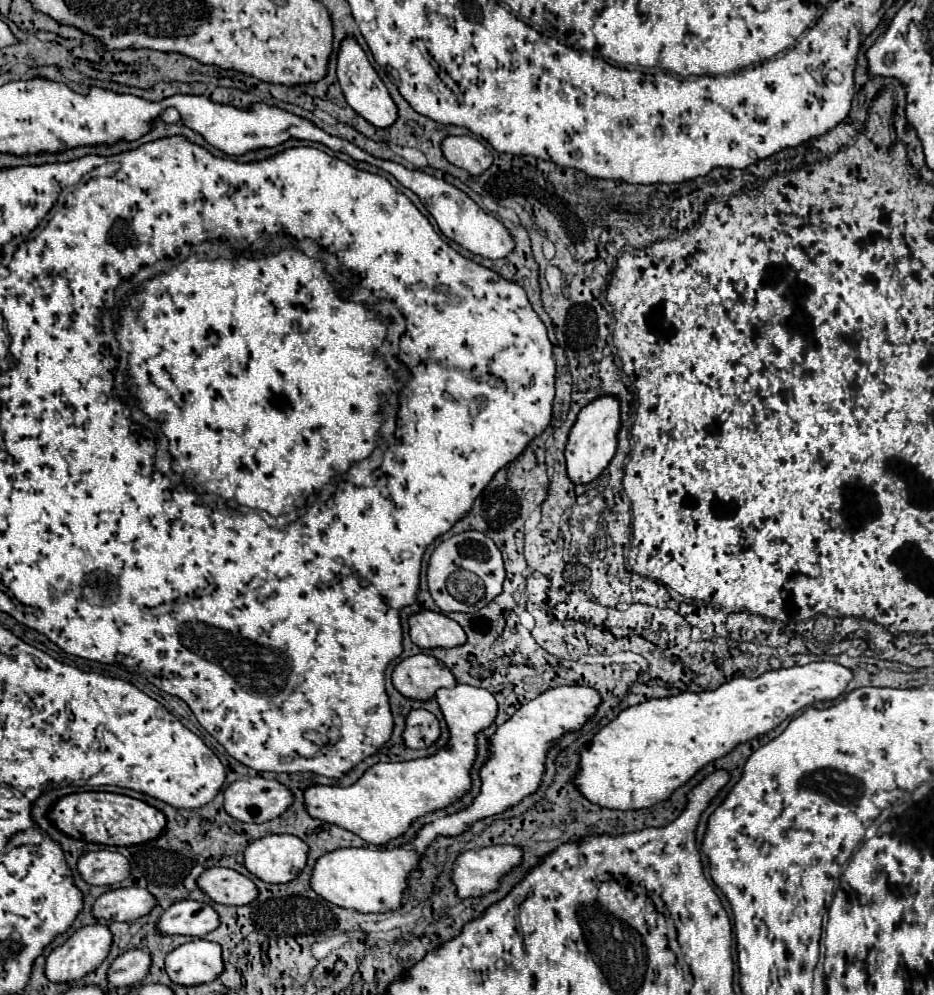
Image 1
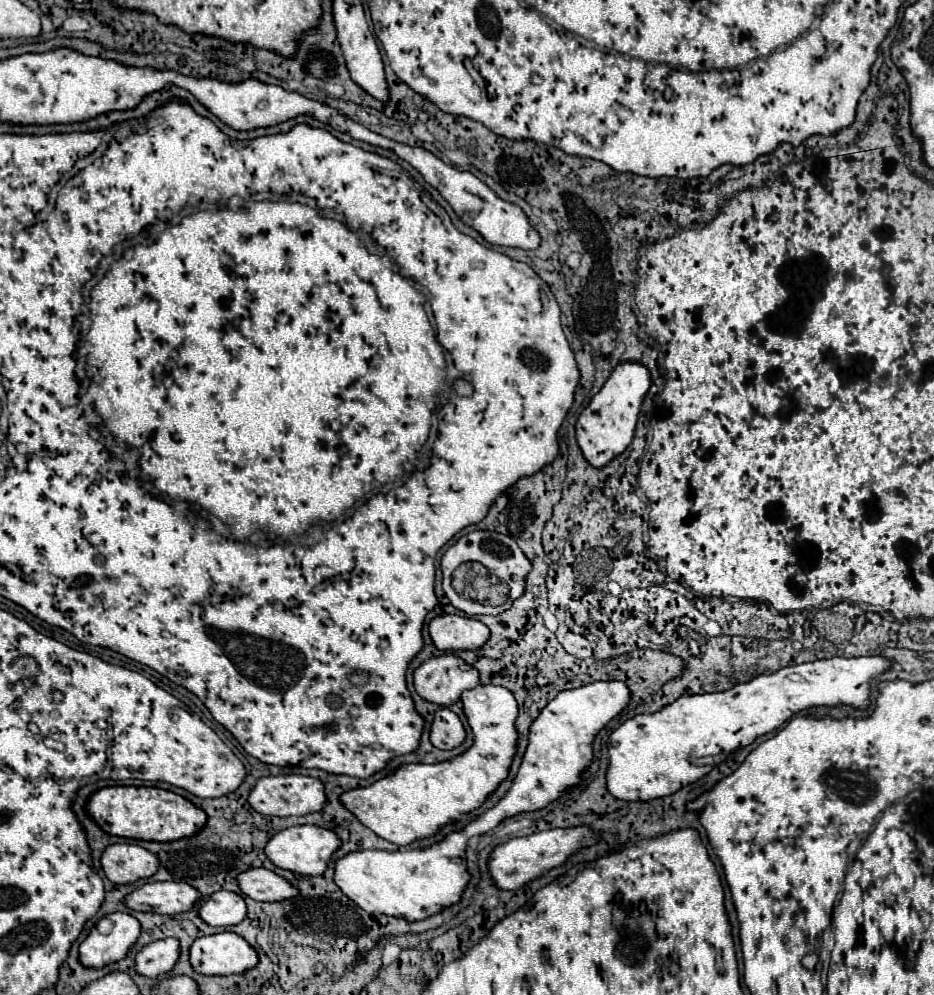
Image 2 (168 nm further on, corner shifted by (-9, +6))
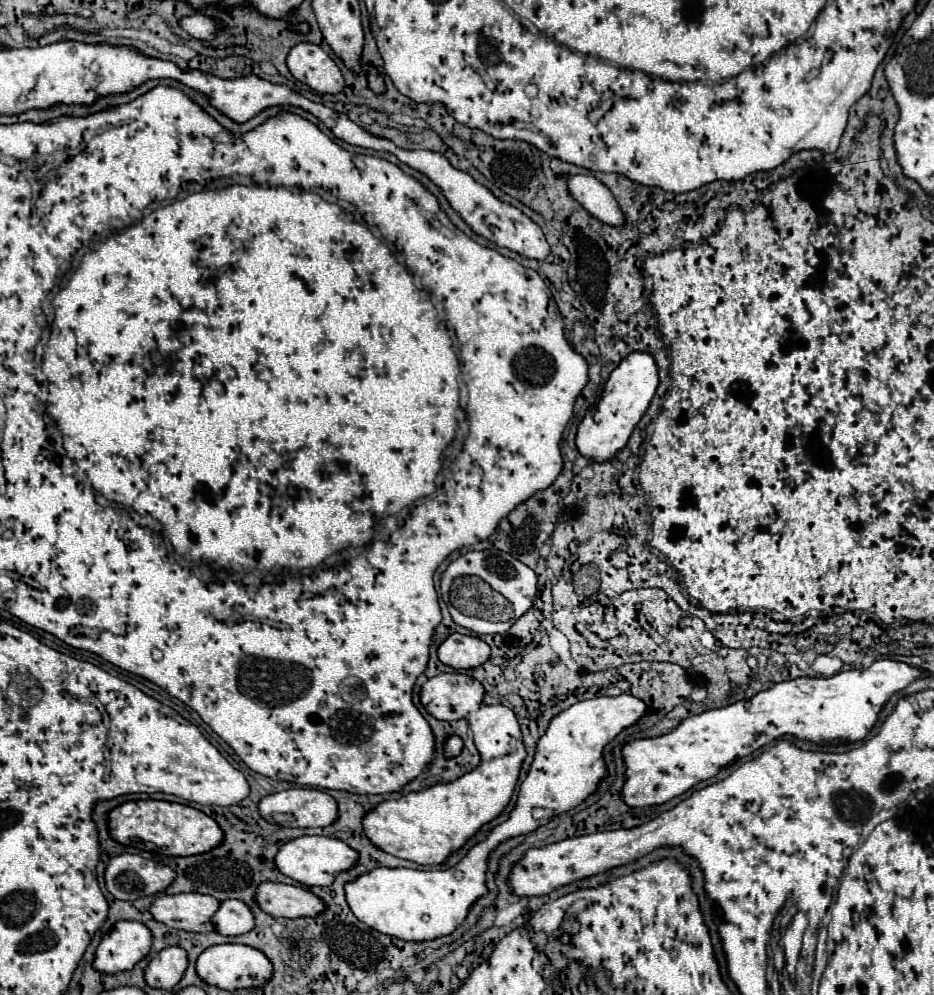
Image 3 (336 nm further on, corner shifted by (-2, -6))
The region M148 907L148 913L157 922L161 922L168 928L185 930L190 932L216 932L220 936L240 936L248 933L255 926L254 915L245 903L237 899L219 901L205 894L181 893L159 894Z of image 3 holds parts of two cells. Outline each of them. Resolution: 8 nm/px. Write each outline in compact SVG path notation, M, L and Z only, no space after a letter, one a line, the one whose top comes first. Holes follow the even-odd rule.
M159 894L148 907L148 913L168 928L190 932L214 931L212 915L219 909L220 901L205 894Z
M237 899L220 901L219 909L212 915L211 922L214 932L220 936L240 936L255 926L251 909Z

